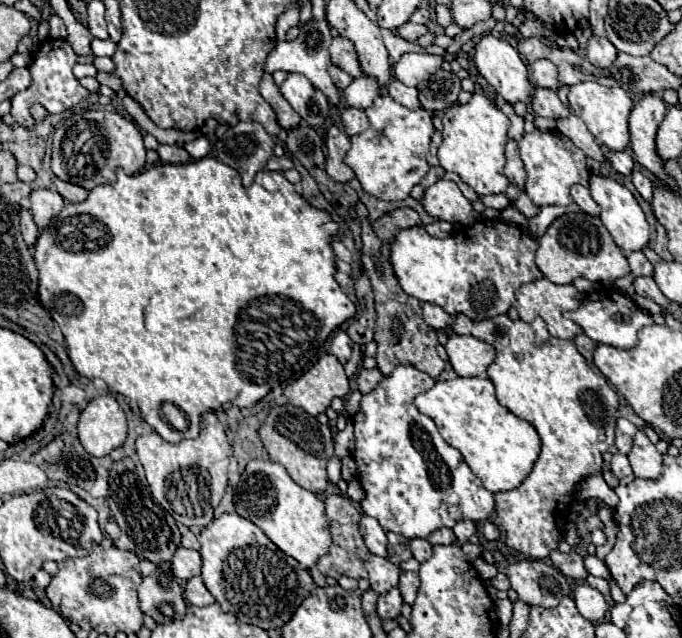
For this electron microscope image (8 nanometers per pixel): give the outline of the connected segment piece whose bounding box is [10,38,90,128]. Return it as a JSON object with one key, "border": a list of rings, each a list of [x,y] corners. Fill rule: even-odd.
{"border":[[[46,38],[46,40],[40,44],[38,52],[34,54],[34,58],[32,58],[32,62],[30,62],[30,66],[28,66],[28,70],[30,70],[30,74],[32,74],[32,84],[30,84],[24,92],[18,92],[18,94],[10,100],[10,104],[12,104],[10,114],[12,114],[12,118],[14,118],[20,126],[32,128],[32,126],[36,124],[36,120],[34,120],[32,114],[30,114],[30,108],[32,108],[34,104],[42,104],[48,114],[60,114],[60,112],[72,108],[74,104],[82,102],[82,100],[90,94],[90,92],[76,80],[76,76],[72,74],[72,68],[74,68],[74,64],[76,64],[76,58],[78,58],[78,54],[72,50],[72,46],[70,46],[66,40]]]}

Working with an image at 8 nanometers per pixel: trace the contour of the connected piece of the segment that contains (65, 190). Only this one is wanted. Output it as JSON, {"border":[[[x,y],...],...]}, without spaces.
{"border":[[[56,178],[56,190],[58,194],[66,200],[66,202],[84,202],[86,196],[88,196],[88,190],[76,186],[76,184],[68,184],[68,182],[62,182]]]}

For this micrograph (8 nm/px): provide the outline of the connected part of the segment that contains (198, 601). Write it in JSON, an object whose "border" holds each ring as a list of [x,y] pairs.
{"border":[[[194,576],[184,584],[184,596],[192,606],[208,606],[214,602],[212,594],[206,590],[202,576]]]}

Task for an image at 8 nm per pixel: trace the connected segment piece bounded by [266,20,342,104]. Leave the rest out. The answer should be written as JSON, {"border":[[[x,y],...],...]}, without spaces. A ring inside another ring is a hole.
{"border":[[[310,20],[306,24],[300,24],[300,36],[294,42],[278,42],[276,48],[270,52],[270,56],[266,60],[266,72],[274,74],[276,70],[284,70],[284,72],[300,74],[300,68],[304,68],[304,76],[310,80],[312,85],[320,90],[332,104],[338,104],[342,100],[342,92],[336,88],[332,78],[328,76],[330,42],[332,42],[332,36],[330,36],[330,28],[328,28],[326,20],[318,20],[318,22]]]}

